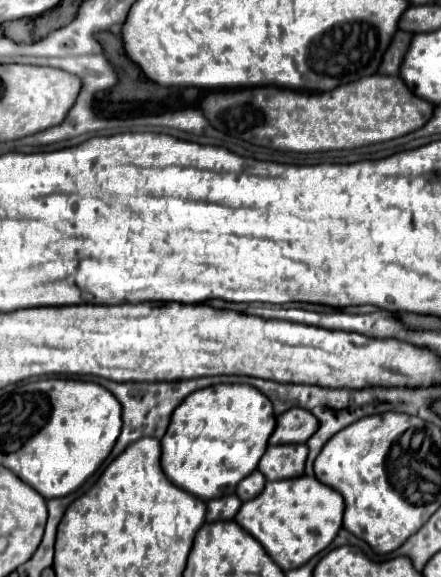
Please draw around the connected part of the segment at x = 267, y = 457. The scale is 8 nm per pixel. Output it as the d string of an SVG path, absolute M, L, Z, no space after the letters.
M270 445L262 455L258 469L268 481L298 477L304 473L306 455L306 445Z

